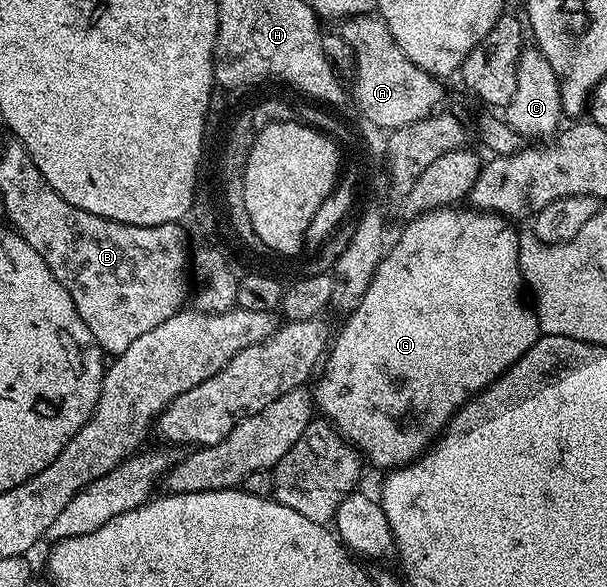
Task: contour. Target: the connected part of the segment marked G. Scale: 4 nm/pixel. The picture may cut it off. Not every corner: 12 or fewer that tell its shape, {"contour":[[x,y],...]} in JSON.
{"contour":[[503,214],[412,219],[315,406],[416,462],[539,337]]}

